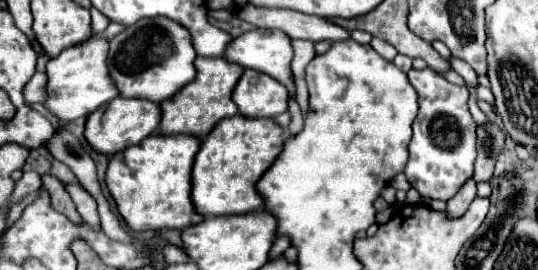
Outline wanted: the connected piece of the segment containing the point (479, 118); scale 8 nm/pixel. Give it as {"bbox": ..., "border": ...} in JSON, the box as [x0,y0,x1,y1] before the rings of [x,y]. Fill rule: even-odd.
{"bbox":[468,89,488,125],"border":[[[471,89],[471,97],[469,97],[468,105],[473,120],[478,125],[485,125],[485,123],[488,121],[488,118],[478,107],[477,99],[475,99],[475,95],[473,95],[473,89]]]}

